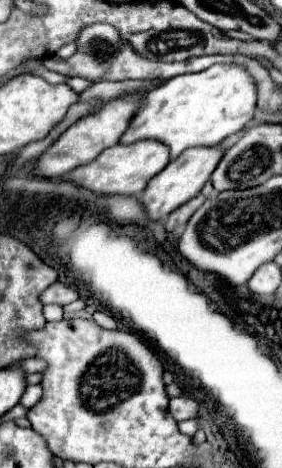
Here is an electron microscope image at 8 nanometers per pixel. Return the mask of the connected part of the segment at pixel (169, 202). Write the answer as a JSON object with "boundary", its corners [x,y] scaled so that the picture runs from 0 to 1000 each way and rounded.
{"boundary":[[[681,314],[681,318],[652,323],[638,335],[624,335],[617,344],[603,344],[603,353],[582,365],[567,365],[553,378],[532,382],[532,391],[504,417],[504,438],[525,451],[532,468],[574,472],[624,442],[638,442],[660,429],[674,429],[681,421],[695,421],[716,408],[716,400],[730,395],[730,387],[745,382],[766,353],[780,348],[787,331],[794,331],[794,323],[780,314]]]}

